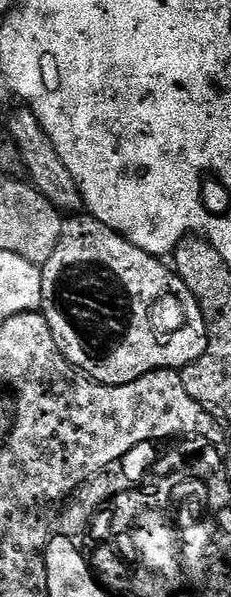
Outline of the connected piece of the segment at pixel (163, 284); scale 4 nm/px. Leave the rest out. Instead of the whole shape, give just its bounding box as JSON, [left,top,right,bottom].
[39,213,209,387]

